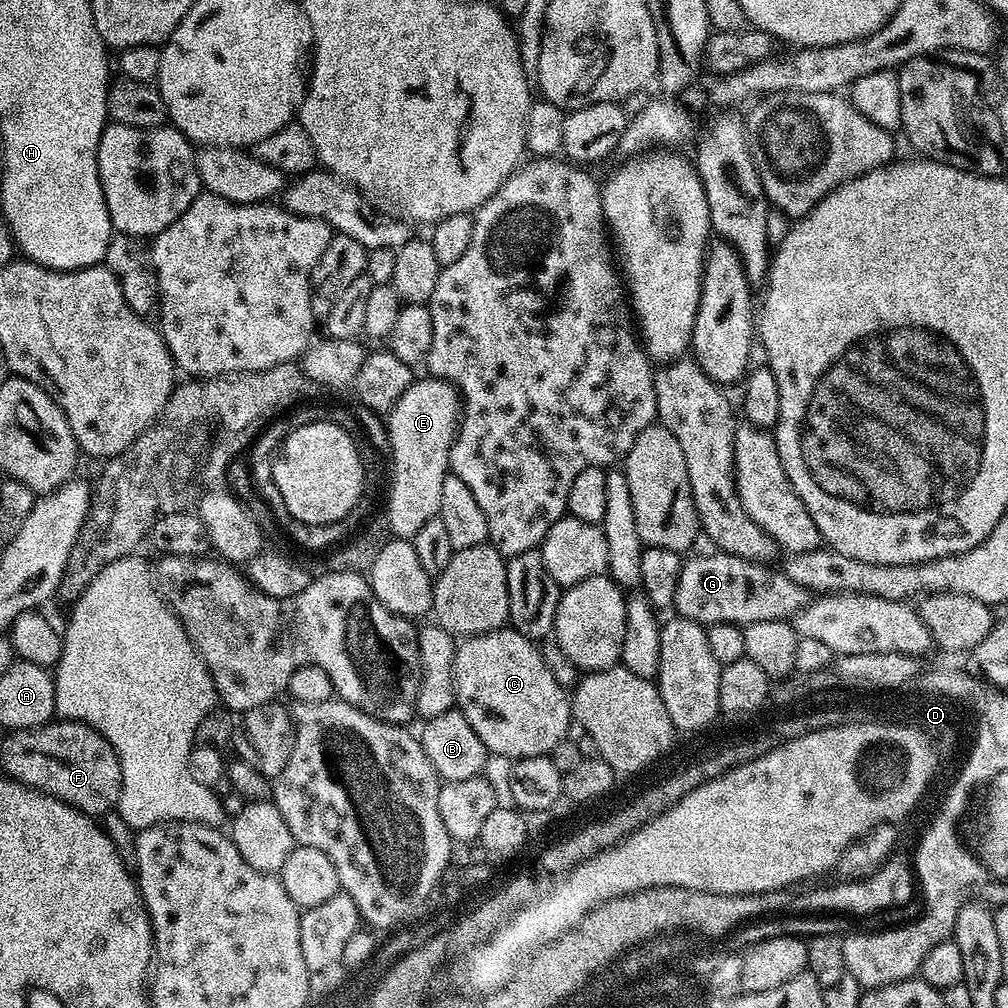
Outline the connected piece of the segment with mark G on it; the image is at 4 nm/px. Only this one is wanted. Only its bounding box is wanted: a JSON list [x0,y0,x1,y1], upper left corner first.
[673,552,811,626]

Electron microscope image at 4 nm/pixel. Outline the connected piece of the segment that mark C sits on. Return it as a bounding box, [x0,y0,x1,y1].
[452,626,574,762]

